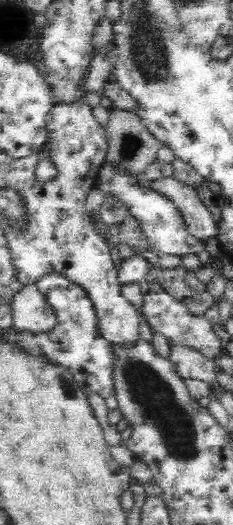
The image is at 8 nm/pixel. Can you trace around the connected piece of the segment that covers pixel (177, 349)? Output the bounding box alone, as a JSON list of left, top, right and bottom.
[170,341,217,384]

